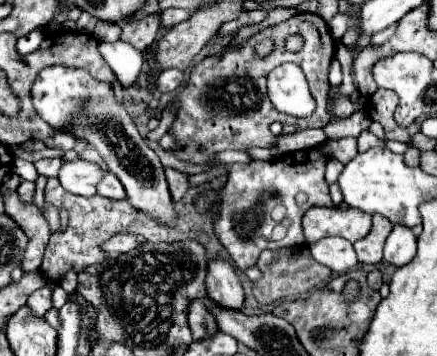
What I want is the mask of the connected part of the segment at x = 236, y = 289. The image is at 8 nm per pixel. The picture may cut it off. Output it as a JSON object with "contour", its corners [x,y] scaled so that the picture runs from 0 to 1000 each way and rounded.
{"contour":[[[503,722],[476,739],[471,817],[476,817],[476,834],[490,840],[494,851],[508,851],[508,862],[549,868],[558,851],[558,817],[531,739]]]}

